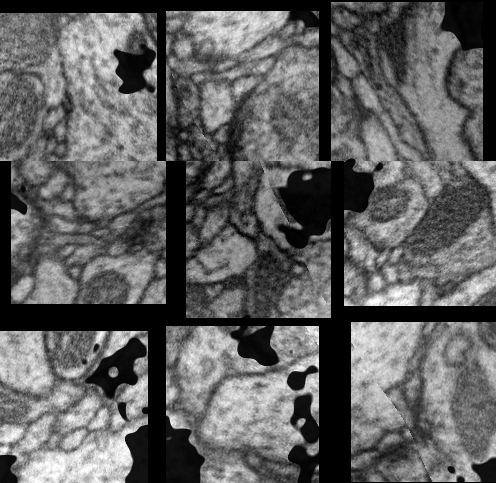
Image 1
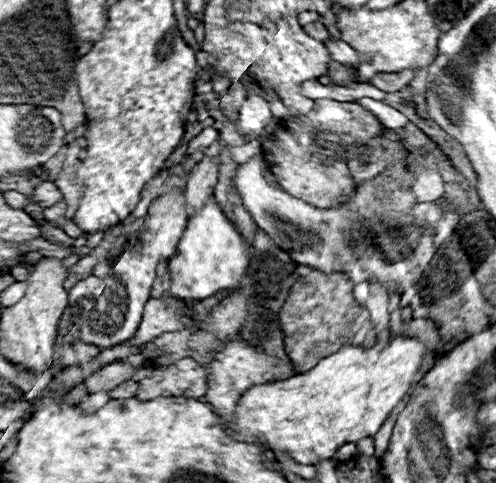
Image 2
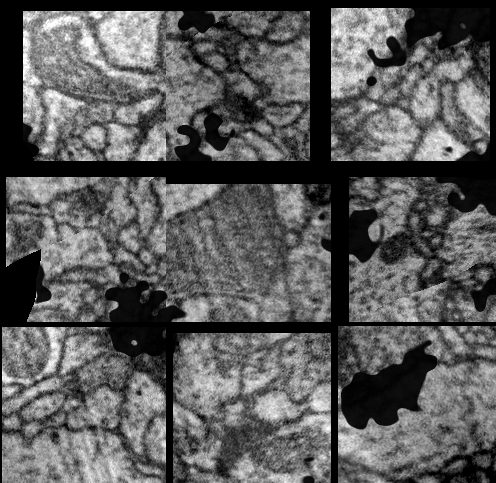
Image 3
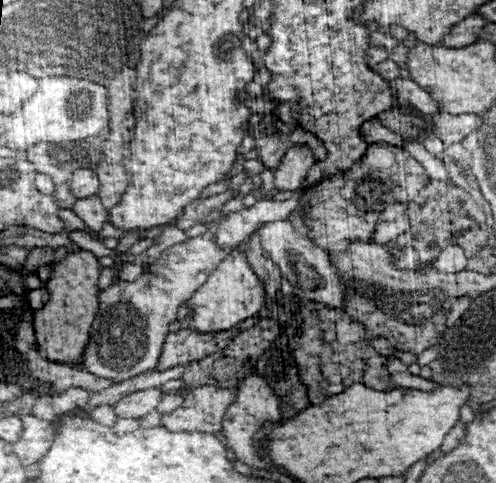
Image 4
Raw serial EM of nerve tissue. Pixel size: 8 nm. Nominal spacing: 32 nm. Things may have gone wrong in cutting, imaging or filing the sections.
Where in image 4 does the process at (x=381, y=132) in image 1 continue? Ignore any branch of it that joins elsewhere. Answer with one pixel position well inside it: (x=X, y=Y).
(x=453, y=259)

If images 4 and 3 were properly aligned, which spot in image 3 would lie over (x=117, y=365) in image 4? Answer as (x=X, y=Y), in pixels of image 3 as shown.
(x=22, y=373)

